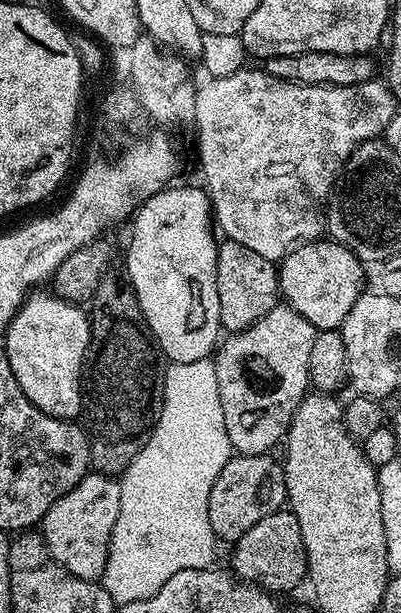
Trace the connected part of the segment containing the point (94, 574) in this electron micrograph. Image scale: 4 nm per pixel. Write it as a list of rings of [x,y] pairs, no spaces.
[[[90,472],[85,475],[83,480],[79,480],[79,484],[75,484],[75,488],[71,488],[71,492],[59,496],[59,500],[55,500],[55,504],[51,504],[51,508],[47,508],[47,512],[39,523],[39,533],[41,539],[47,544],[51,556],[59,564],[63,564],[63,568],[67,568],[67,572],[71,572],[88,582],[101,579],[107,564],[115,520],[119,520],[120,495],[121,484],[116,477]]]

